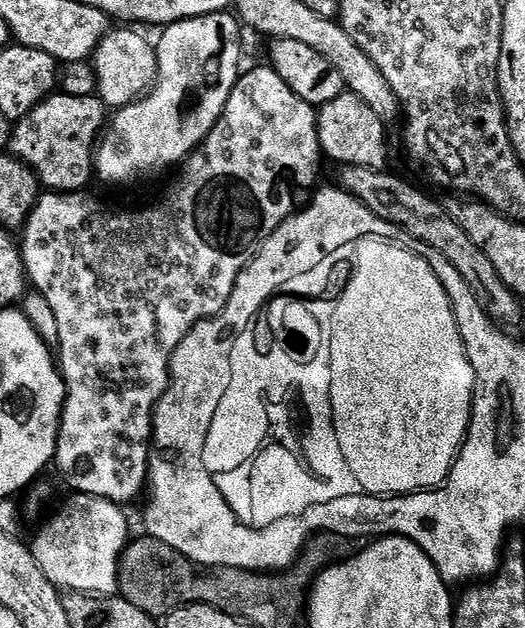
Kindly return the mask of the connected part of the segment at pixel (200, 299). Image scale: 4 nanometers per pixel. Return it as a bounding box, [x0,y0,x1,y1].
[22,66,322,506]

